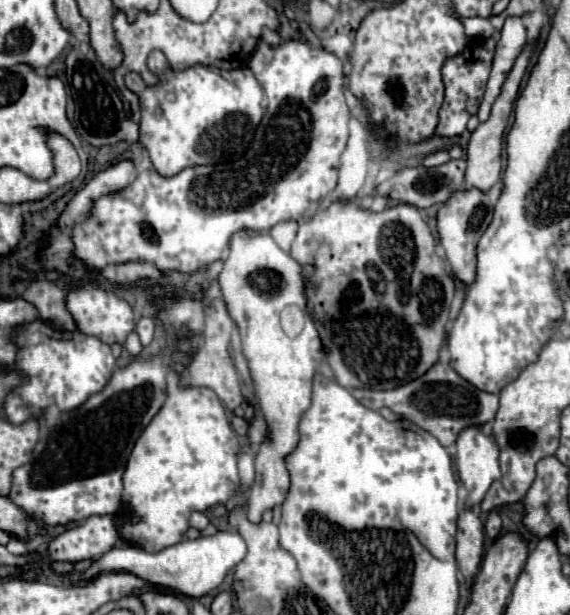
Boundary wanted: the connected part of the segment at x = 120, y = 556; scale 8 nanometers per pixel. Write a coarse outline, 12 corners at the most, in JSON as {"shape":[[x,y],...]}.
{"shape":[[233,531],[157,553],[109,549],[83,579],[127,571],[198,599],[247,553]]}

